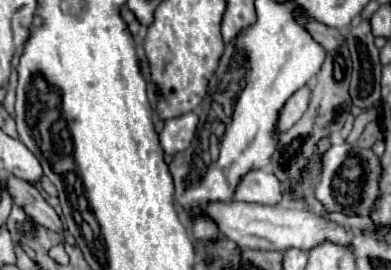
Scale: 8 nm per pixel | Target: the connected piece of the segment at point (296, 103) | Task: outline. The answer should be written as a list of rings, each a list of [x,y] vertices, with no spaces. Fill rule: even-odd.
[[[303,86],[285,102],[283,110],[279,112],[279,122],[275,124],[275,130],[279,130],[279,136],[285,134],[305,114],[309,106],[309,98],[311,98],[311,90]]]

